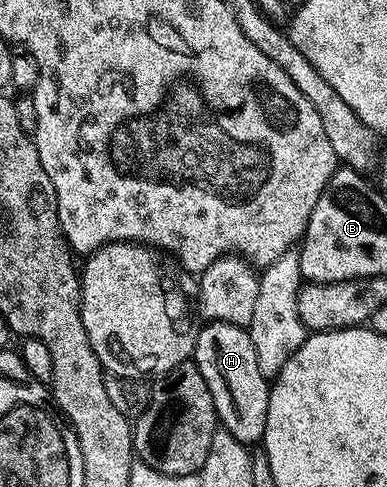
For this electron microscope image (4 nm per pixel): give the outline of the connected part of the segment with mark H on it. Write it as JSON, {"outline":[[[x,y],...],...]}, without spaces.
{"outline":[[[222,321],[202,324],[191,360],[199,367],[207,391],[211,391],[218,422],[246,447],[256,446],[265,435],[270,382],[259,371],[255,343],[251,343],[248,328]]]}

